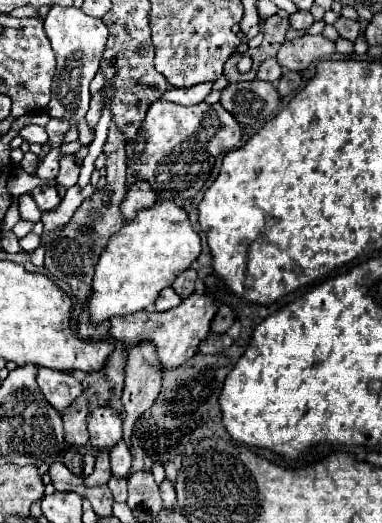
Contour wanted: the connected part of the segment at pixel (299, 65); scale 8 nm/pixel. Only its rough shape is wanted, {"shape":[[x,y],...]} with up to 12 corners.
{"shape":[[324,35],[284,41],[276,59],[288,71],[304,71],[334,53]]}

